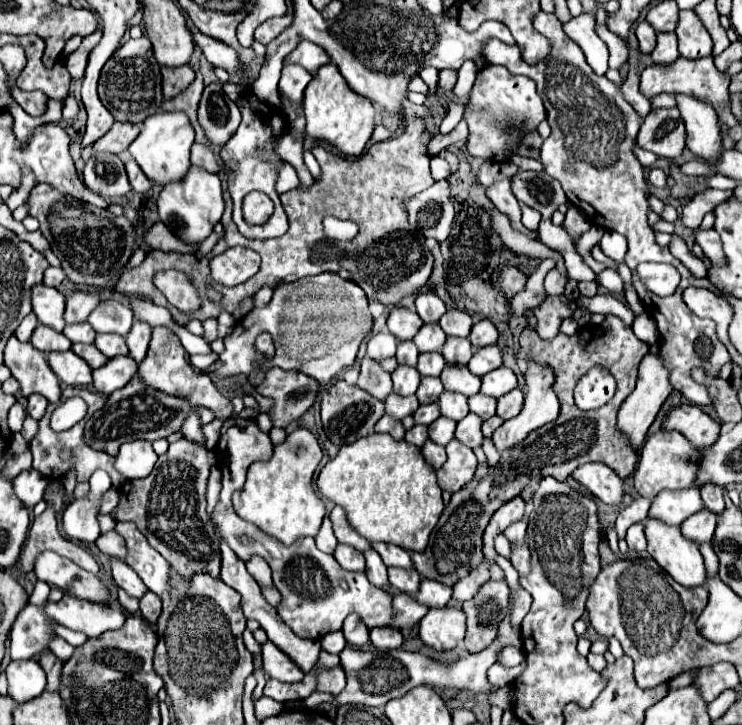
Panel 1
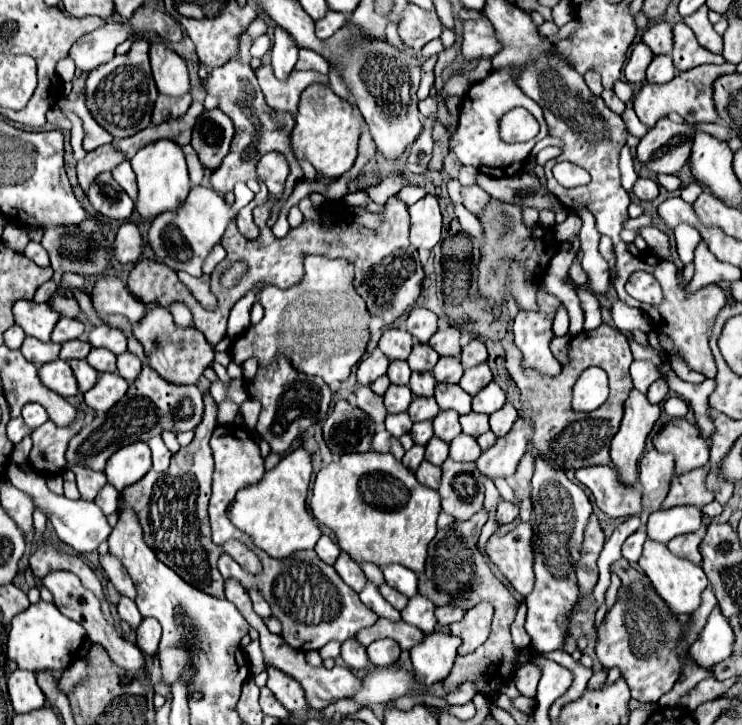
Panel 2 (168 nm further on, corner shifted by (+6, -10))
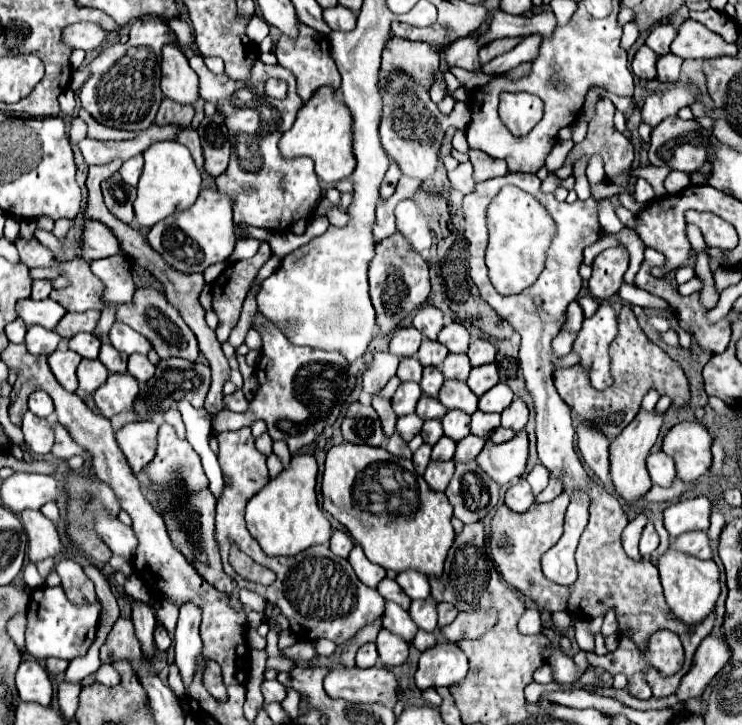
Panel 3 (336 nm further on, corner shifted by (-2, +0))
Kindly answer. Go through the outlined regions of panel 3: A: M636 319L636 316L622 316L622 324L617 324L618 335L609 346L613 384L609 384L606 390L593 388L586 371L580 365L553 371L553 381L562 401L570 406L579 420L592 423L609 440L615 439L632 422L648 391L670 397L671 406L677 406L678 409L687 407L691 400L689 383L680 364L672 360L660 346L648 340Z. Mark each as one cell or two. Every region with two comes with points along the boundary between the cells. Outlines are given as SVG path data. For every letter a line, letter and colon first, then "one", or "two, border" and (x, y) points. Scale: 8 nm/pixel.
A: one

